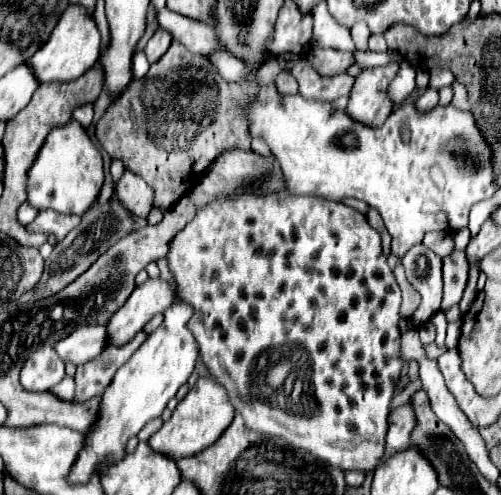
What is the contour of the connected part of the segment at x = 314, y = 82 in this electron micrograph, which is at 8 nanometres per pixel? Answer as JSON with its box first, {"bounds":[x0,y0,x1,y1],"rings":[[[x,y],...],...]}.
{"bounds":[291,60,353,102],"rings":[[[307,60],[297,62],[291,68],[291,74],[299,82],[299,94],[303,98],[313,98],[321,102],[331,102],[339,96],[347,96],[353,84],[353,76],[337,74],[337,76],[321,76]]]}

